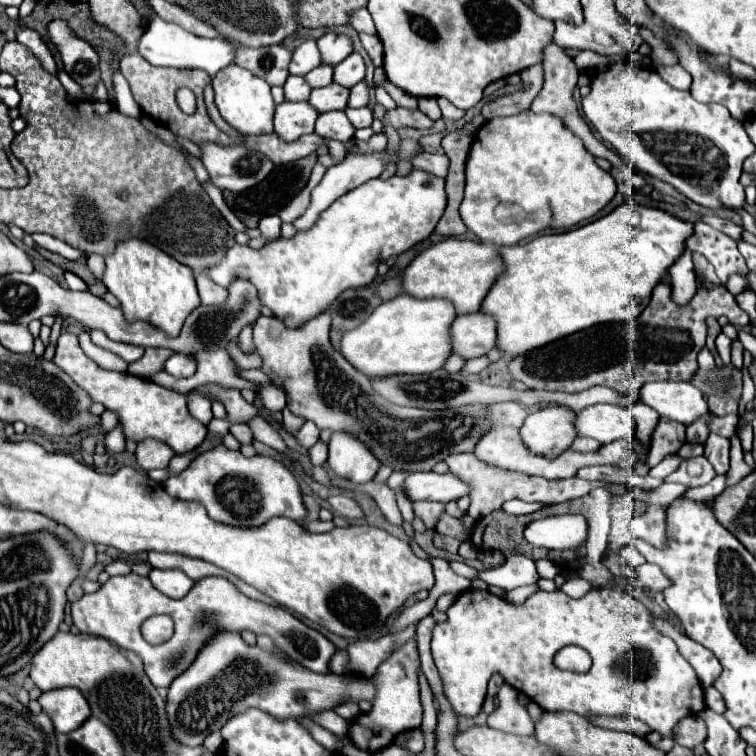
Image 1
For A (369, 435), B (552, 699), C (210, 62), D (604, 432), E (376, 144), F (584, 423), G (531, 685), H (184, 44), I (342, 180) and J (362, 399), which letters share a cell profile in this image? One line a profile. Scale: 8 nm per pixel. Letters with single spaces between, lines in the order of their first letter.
A J
B G
C H
D F
E
I

